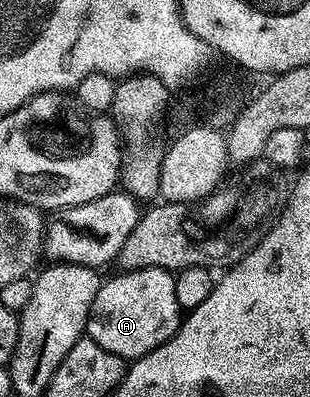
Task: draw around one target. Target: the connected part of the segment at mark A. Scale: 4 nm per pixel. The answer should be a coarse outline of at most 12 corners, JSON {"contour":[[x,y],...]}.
{"contour":[[167,268],[101,283],[86,335],[125,362],[180,329]]}

